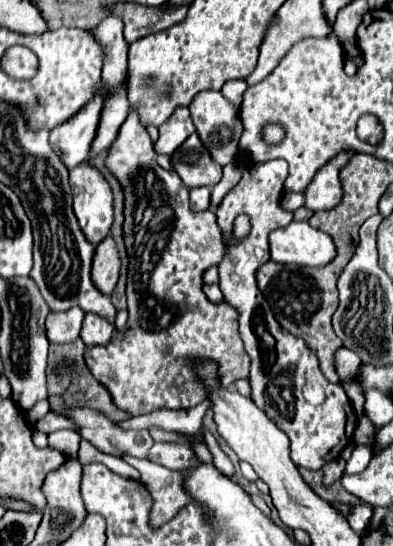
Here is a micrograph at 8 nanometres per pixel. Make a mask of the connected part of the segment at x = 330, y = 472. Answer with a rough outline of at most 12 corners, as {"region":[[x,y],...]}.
{"region":[[346,460],[324,464],[322,484],[330,486],[344,474]]}

